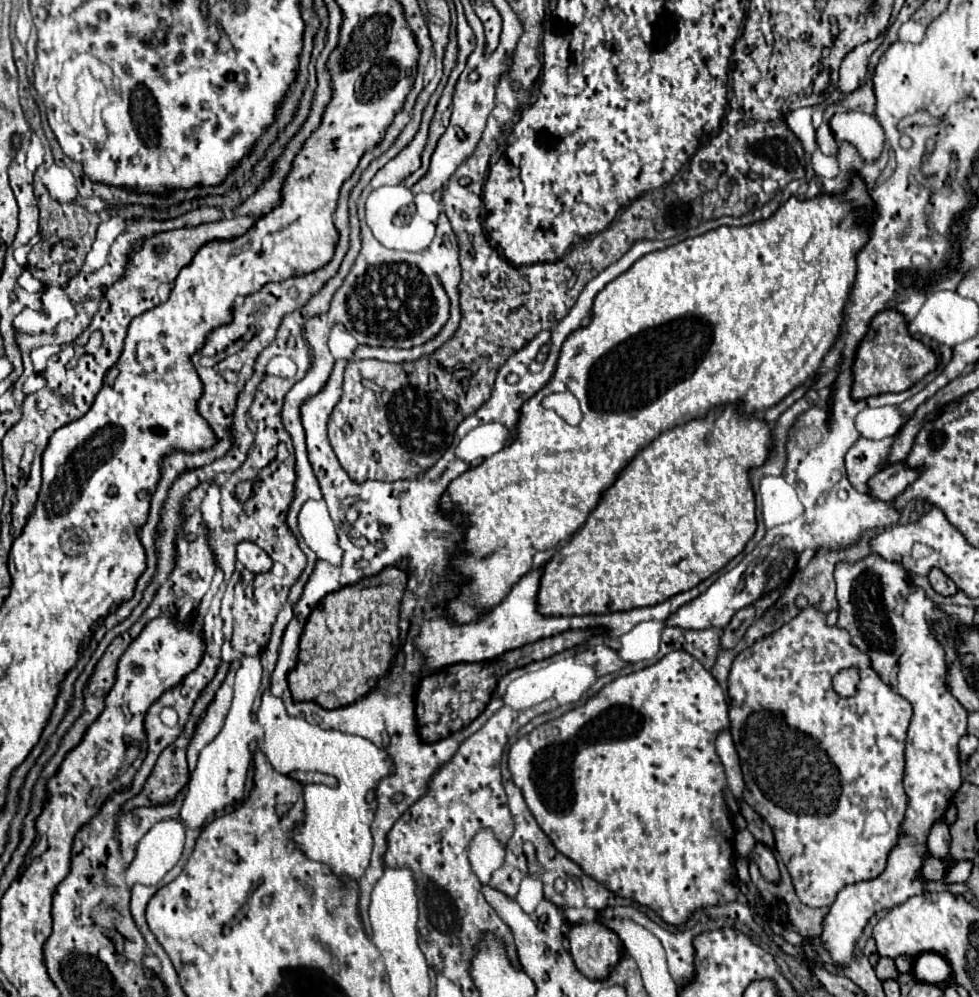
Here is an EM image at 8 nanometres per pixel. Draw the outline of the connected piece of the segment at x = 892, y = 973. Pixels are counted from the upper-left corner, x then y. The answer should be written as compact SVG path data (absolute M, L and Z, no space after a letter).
M881 957L881 959L877 961L875 973L877 973L877 977L879 977L881 981L885 981L885 979L897 979L897 975L899 975L899 971L897 971L897 967L895 967L895 961L893 961L891 957Z

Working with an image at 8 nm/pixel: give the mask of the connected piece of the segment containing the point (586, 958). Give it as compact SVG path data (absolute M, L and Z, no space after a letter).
M599 919L573 925L567 941L577 969L589 979L605 979L621 955L617 935Z

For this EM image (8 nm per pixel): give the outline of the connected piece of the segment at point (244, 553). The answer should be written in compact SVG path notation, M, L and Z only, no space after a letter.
M251 541L237 543L237 561L253 573L265 573L271 569L269 555Z

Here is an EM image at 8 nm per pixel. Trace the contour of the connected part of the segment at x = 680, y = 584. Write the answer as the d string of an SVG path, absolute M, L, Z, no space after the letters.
M733 405L715 407L703 419L661 433L627 463L613 485L601 493L585 525L567 545L555 549L557 553L545 563L537 591L539 613L547 617L571 617L649 607L717 573L743 551L755 533L755 495L747 471L767 459L769 447L771 431L767 423L739 415Z

